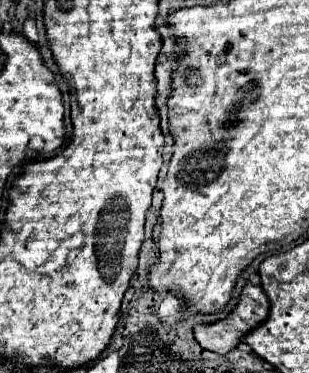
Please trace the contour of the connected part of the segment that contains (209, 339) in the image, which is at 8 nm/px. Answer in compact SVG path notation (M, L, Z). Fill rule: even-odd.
M247 283L239 305L229 313L227 319L215 323L215 325L197 325L195 327L195 339L199 345L207 351L227 355L231 349L235 349L243 337L259 327L269 317L269 299L261 287L255 287L253 283Z

